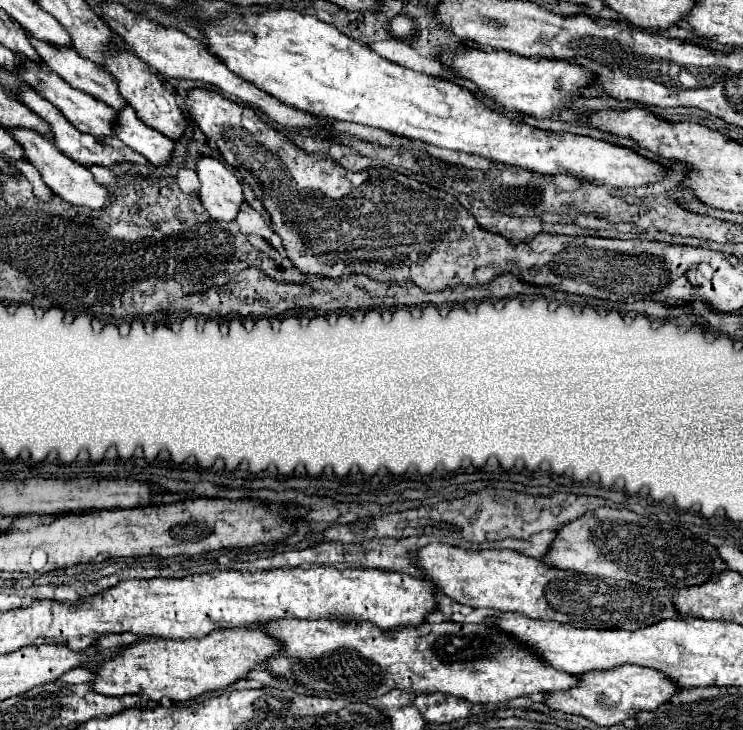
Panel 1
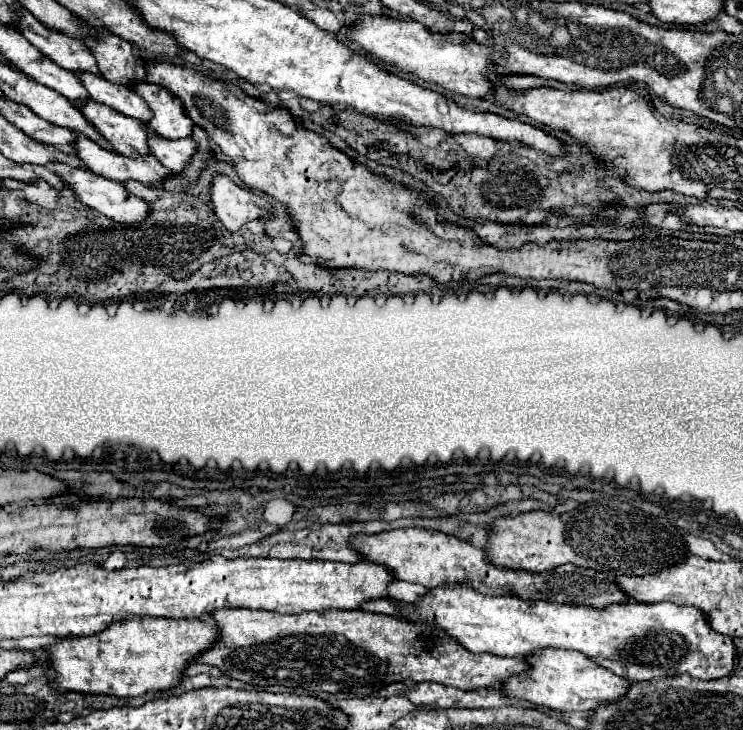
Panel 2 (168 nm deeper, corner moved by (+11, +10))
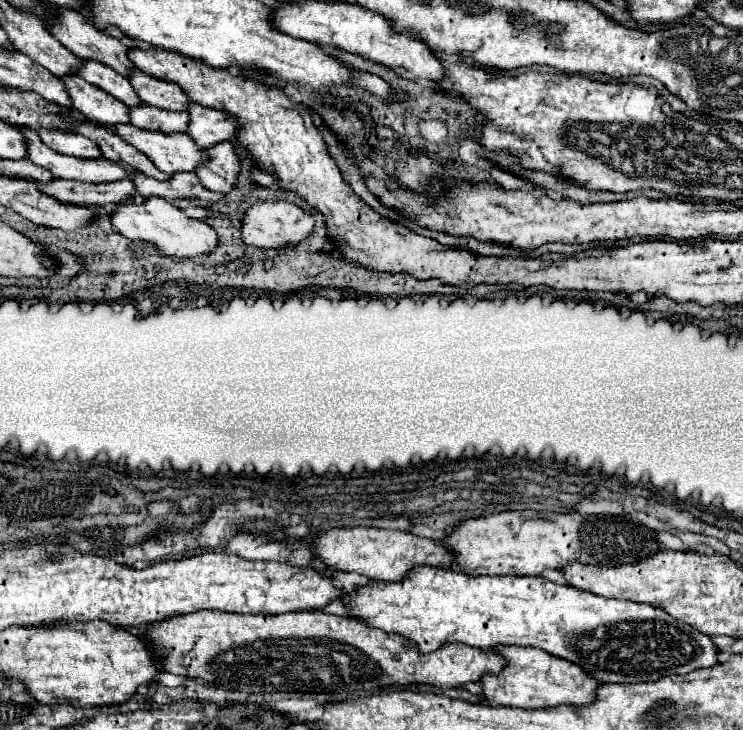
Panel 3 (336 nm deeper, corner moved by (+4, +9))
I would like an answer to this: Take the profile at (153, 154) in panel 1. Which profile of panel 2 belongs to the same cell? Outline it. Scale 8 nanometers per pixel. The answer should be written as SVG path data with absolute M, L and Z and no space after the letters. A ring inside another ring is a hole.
M150 134L148 144L152 146L152 156L156 156L166 168L170 168L174 174L184 172L186 164L194 158L198 152L198 144L192 138L182 140L164 140L162 136Z

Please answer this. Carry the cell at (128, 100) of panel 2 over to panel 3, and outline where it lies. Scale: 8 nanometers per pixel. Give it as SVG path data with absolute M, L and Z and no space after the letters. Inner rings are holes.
M151 105L129 107L129 119L139 129L163 131L163 133L179 133L187 129L187 113L185 111L165 111Z

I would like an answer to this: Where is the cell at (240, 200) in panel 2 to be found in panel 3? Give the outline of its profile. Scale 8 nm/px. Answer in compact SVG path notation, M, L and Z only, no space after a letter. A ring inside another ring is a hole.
M257 201L249 207L241 219L241 239L247 245L261 249L281 249L289 243L299 243L313 231L313 215L287 201Z

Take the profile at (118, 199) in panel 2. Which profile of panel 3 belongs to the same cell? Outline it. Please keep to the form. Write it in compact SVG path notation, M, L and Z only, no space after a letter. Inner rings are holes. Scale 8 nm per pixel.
M131 197L127 199L127 203L119 203L119 207L115 205L115 209L111 211L111 223L113 229L123 237L149 241L161 251L161 255L171 255L177 259L209 253L217 247L217 235L207 223L187 217L171 201L159 197L147 197L143 199L143 203L137 203L135 197Z

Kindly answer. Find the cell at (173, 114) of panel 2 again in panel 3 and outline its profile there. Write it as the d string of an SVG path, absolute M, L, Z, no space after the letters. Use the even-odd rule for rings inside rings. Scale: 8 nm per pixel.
M189 103L187 113L191 115L187 125L187 135L199 147L211 147L219 141L229 141L235 137L237 123L229 115L203 107L199 103Z

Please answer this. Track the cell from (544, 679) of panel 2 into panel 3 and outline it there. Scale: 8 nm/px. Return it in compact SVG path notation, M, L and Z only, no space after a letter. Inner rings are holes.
M497 647L499 653L509 661L507 667L497 675L485 675L483 697L489 705L511 705L521 709L539 709L531 705L545 705L543 709L553 709L559 705L591 705L595 703L595 695L599 689L599 681L585 673L579 665L559 659L543 649L535 647Z

